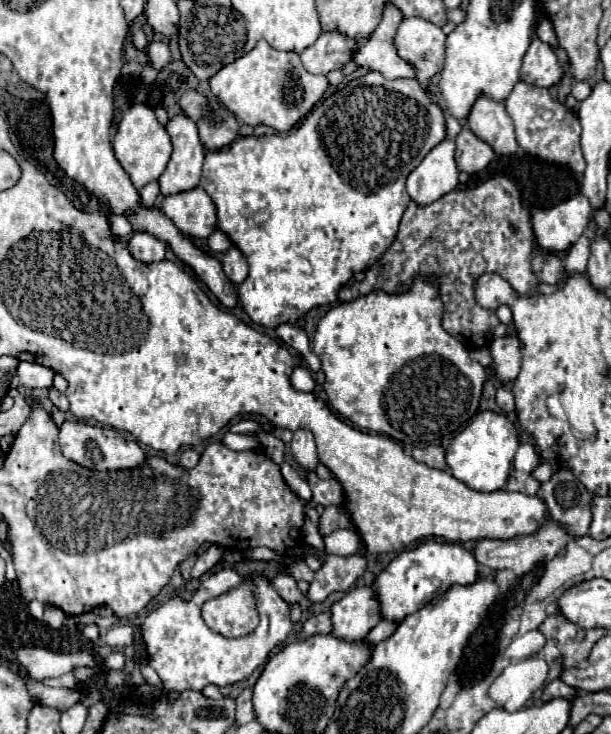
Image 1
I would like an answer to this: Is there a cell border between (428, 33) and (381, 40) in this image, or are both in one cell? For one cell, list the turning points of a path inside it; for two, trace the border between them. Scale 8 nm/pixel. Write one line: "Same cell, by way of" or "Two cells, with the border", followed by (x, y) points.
Two cells, with the border (404, 18), (399, 24), (392, 43), (395, 45), (399, 58), (405, 60), (413, 68), (415, 79)

